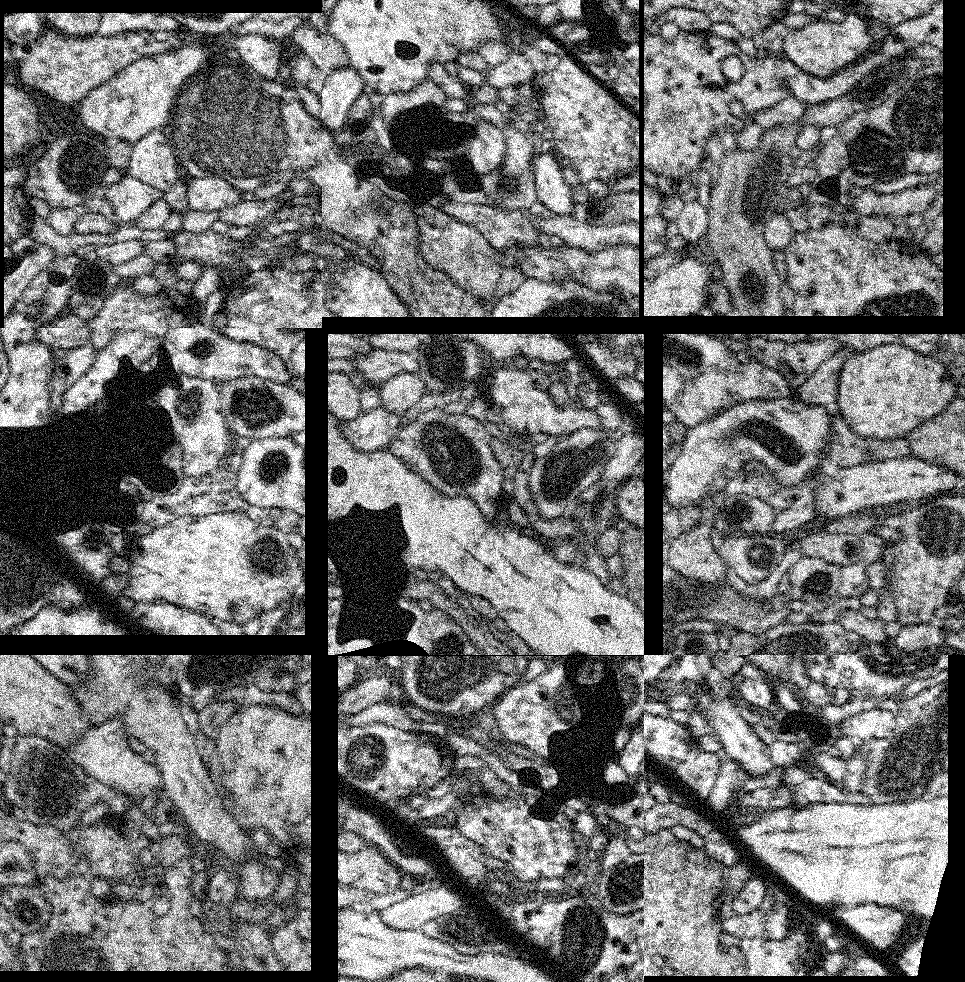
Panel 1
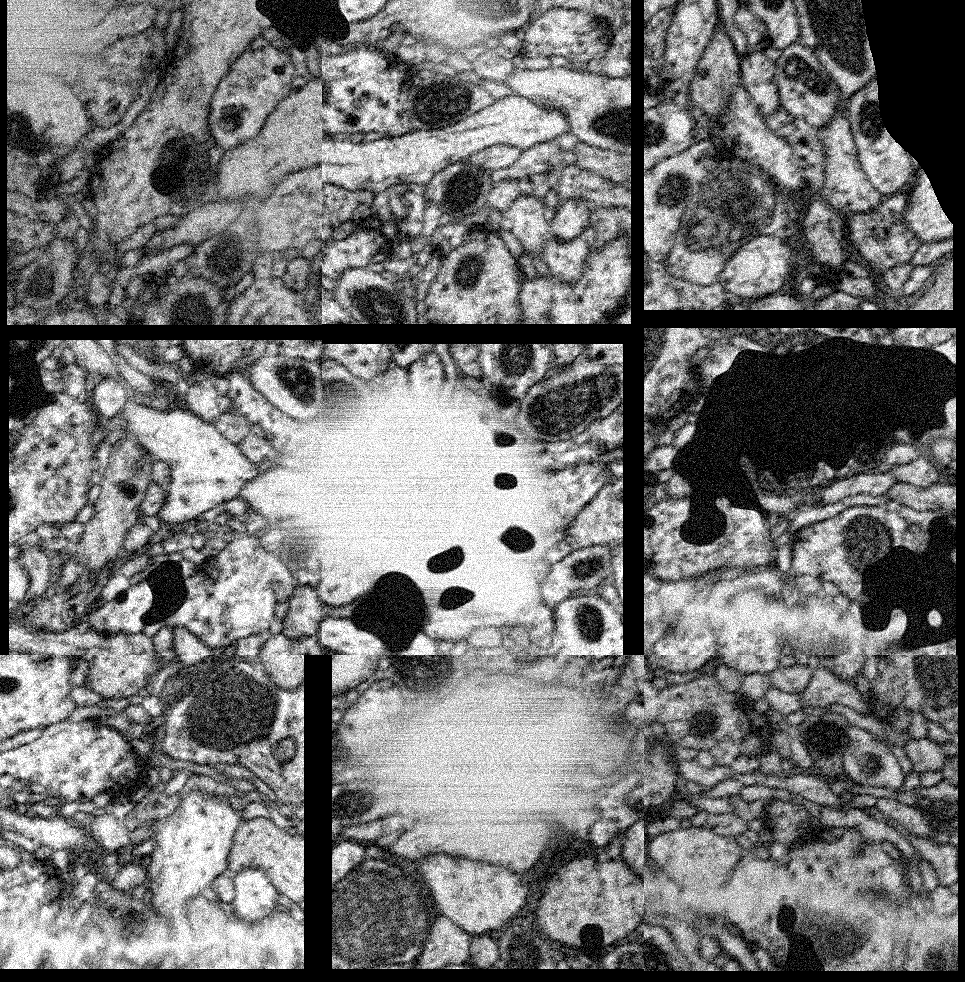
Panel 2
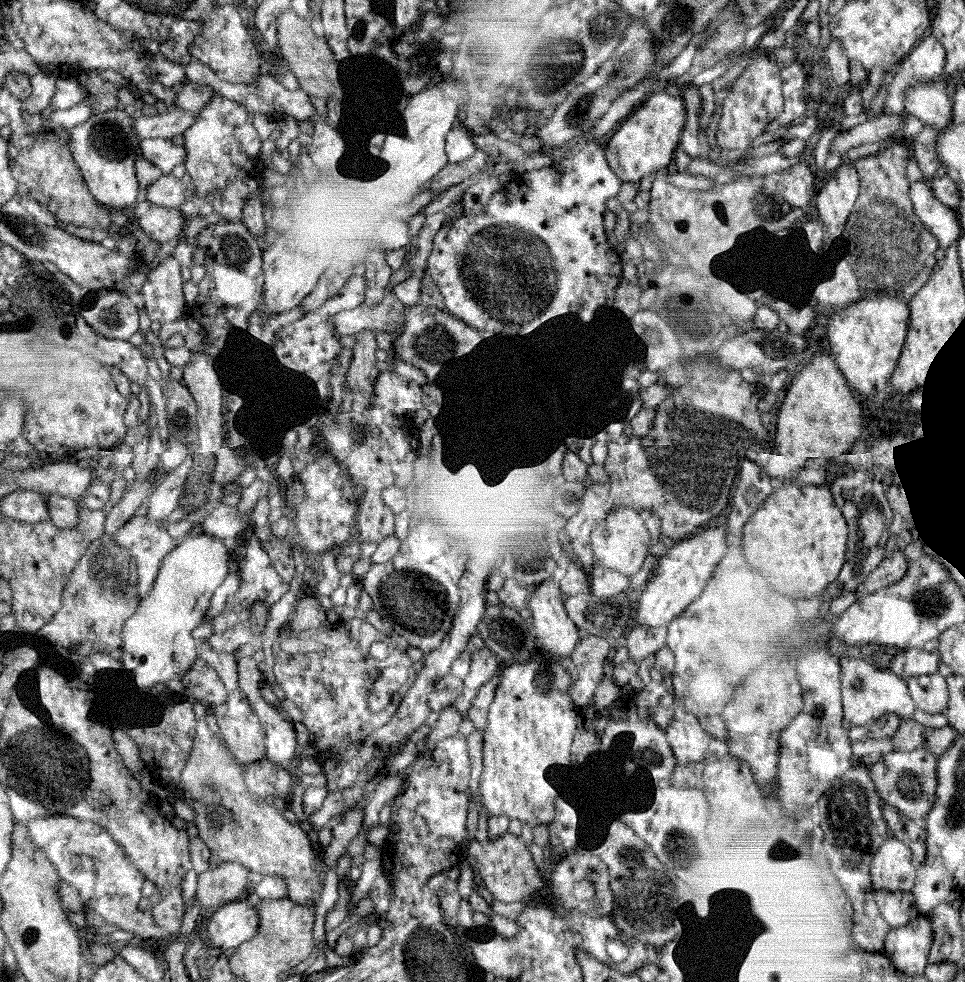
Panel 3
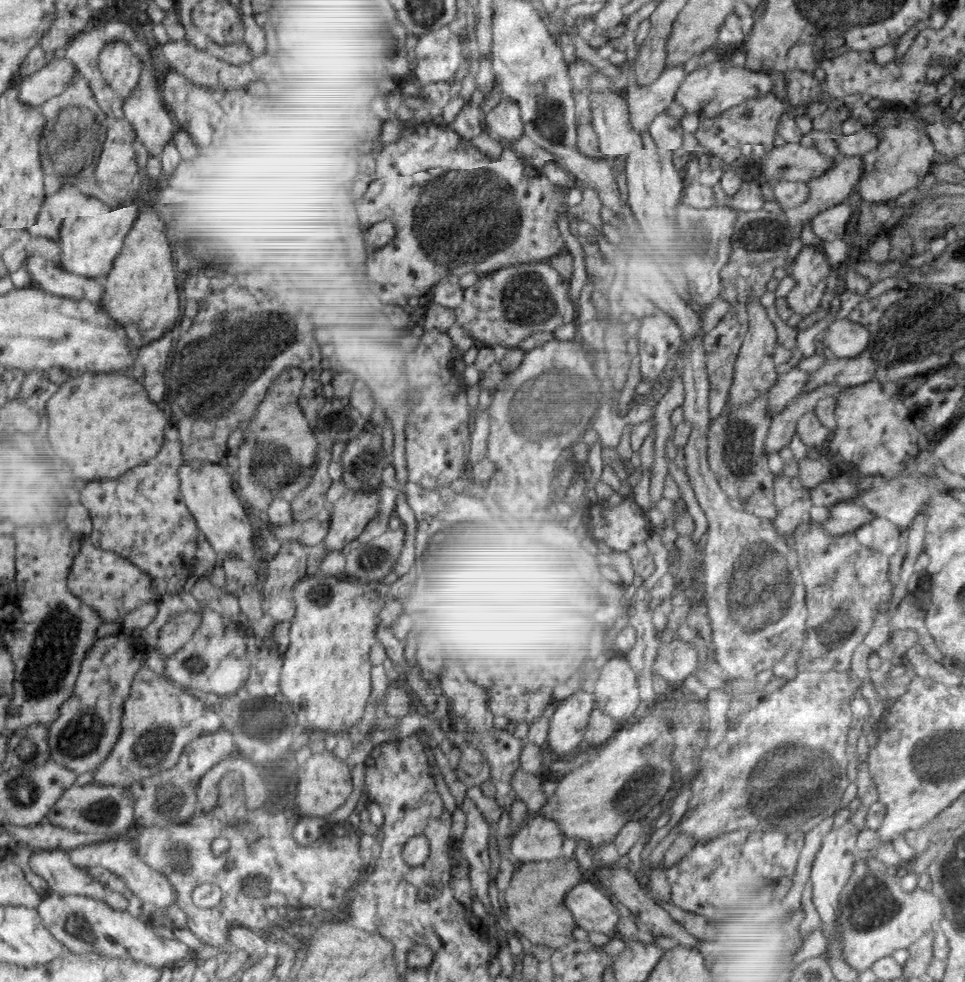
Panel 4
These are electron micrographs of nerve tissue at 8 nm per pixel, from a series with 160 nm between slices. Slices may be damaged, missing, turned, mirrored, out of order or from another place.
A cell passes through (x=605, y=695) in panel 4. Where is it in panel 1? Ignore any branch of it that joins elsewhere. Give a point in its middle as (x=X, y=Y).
(x=487, y=150)

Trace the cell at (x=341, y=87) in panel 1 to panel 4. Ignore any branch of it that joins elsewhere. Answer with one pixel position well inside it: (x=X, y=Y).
(x=590, y=905)

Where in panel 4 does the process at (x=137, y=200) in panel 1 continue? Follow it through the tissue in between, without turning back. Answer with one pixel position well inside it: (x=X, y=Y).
(x=153, y=126)

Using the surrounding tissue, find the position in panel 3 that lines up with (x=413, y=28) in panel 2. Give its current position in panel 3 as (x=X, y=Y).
(x=321, y=451)

